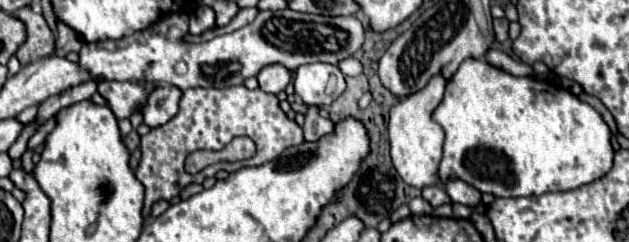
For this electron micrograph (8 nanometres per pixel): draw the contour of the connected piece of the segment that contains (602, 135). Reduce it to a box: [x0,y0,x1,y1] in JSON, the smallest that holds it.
[433,59,613,197]

